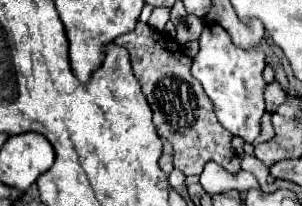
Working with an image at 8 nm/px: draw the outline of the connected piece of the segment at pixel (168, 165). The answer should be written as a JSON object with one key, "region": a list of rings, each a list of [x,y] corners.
{"region":[[[162,139],[162,143],[164,143],[164,151],[162,151],[162,157],[160,157],[160,167],[166,175],[170,175],[170,171],[174,169],[172,167],[172,145],[166,139]]]}

